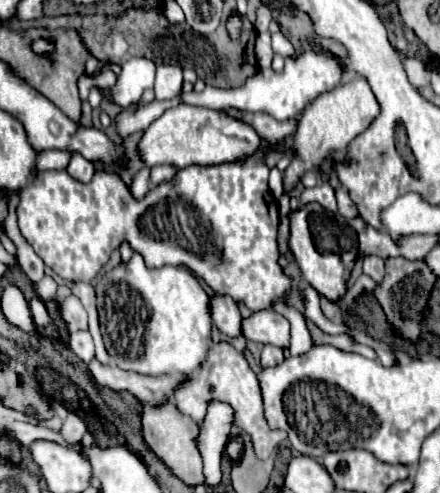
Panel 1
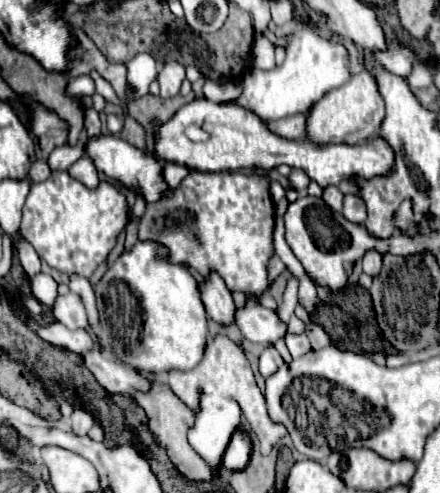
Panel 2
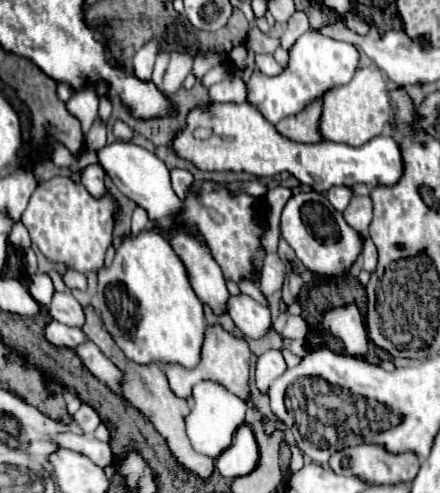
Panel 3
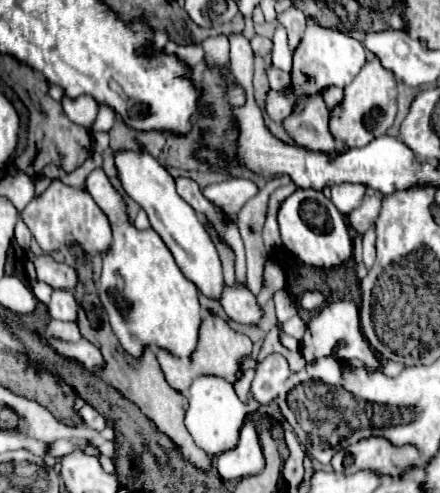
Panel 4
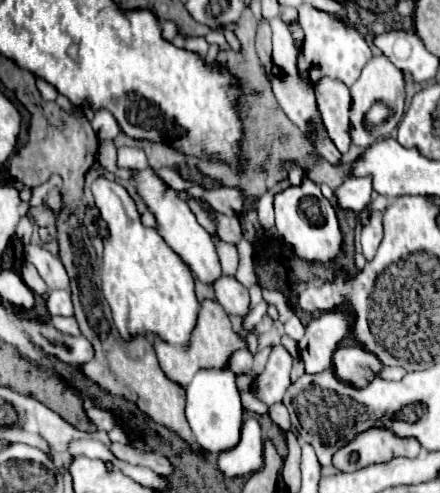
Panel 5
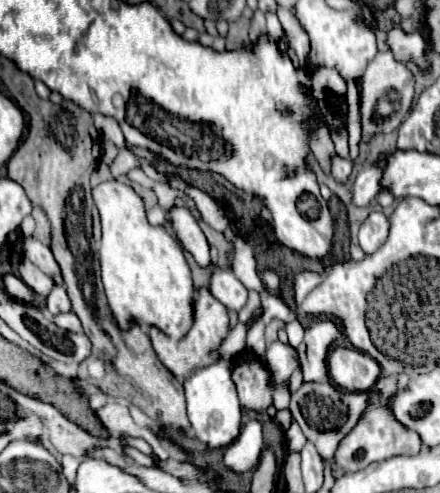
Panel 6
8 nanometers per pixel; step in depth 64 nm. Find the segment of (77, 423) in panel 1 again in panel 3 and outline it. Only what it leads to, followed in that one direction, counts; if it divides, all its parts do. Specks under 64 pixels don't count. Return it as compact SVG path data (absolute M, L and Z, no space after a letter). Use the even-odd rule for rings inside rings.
M82 404L82 406L80 406L80 410L74 414L74 420L82 426L82 430L84 430L86 434L94 432L94 430L98 428L98 424L100 424L100 416L98 416L96 410L94 410L92 406L88 406L88 404Z

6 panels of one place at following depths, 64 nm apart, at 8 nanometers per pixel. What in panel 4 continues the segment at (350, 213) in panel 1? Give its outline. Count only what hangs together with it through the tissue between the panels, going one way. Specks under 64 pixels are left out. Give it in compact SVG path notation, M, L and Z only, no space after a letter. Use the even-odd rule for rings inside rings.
M374 194L374 196L366 196L362 206L352 210L348 216L350 216L350 222L354 226L356 232L364 234L376 220L376 216L380 214L380 204L382 204L382 198L380 194Z

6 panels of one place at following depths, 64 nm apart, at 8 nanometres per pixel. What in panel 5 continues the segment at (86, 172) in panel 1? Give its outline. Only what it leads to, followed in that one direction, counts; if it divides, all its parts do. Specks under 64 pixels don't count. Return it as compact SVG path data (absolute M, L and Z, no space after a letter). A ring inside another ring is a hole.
M98 178L92 184L92 194L96 200L96 208L108 228L108 234L104 238L104 254L102 254L102 292L112 308L114 324L120 336L128 340L136 334L144 334L144 336L158 334L162 340L186 348L200 308L194 294L194 280L190 268L184 264L184 260L180 260L180 256L176 256L176 252L172 252L172 248L168 248L166 240L160 236L156 228L146 228L142 224L136 202L130 198L124 186L120 186L118 182Z

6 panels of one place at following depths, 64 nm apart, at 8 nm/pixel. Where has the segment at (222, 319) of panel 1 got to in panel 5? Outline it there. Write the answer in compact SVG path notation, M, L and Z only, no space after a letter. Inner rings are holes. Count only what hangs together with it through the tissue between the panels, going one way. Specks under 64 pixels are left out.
M150 168L148 170L138 170L138 176L136 176L134 184L136 184L140 196L144 198L144 202L148 204L148 208L154 212L154 216L158 220L158 232L164 236L164 240L168 242L168 246L176 254L180 254L180 258L184 260L184 264L202 282L214 282L222 274L220 262L218 262L218 254L216 254L216 248L214 248L214 244L210 240L210 234L196 222L194 214L188 208L188 204L184 200L180 200L176 196L176 192L170 190Z

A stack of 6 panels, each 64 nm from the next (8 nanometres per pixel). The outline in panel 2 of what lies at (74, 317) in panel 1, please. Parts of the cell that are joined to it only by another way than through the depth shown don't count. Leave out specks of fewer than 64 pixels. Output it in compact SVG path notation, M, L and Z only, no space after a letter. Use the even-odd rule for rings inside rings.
M68 292L64 296L58 296L54 306L52 306L52 312L54 312L54 318L58 322L62 322L64 326L68 326L70 330L86 328L88 326L86 310L84 310L84 304L82 304L78 294Z

